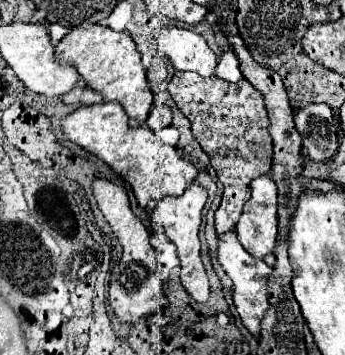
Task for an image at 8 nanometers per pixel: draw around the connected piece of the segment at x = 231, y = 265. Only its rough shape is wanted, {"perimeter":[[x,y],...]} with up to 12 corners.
{"perimeter":[[236,233],[220,237],[218,261],[234,281],[242,325],[260,337],[270,275]]}

